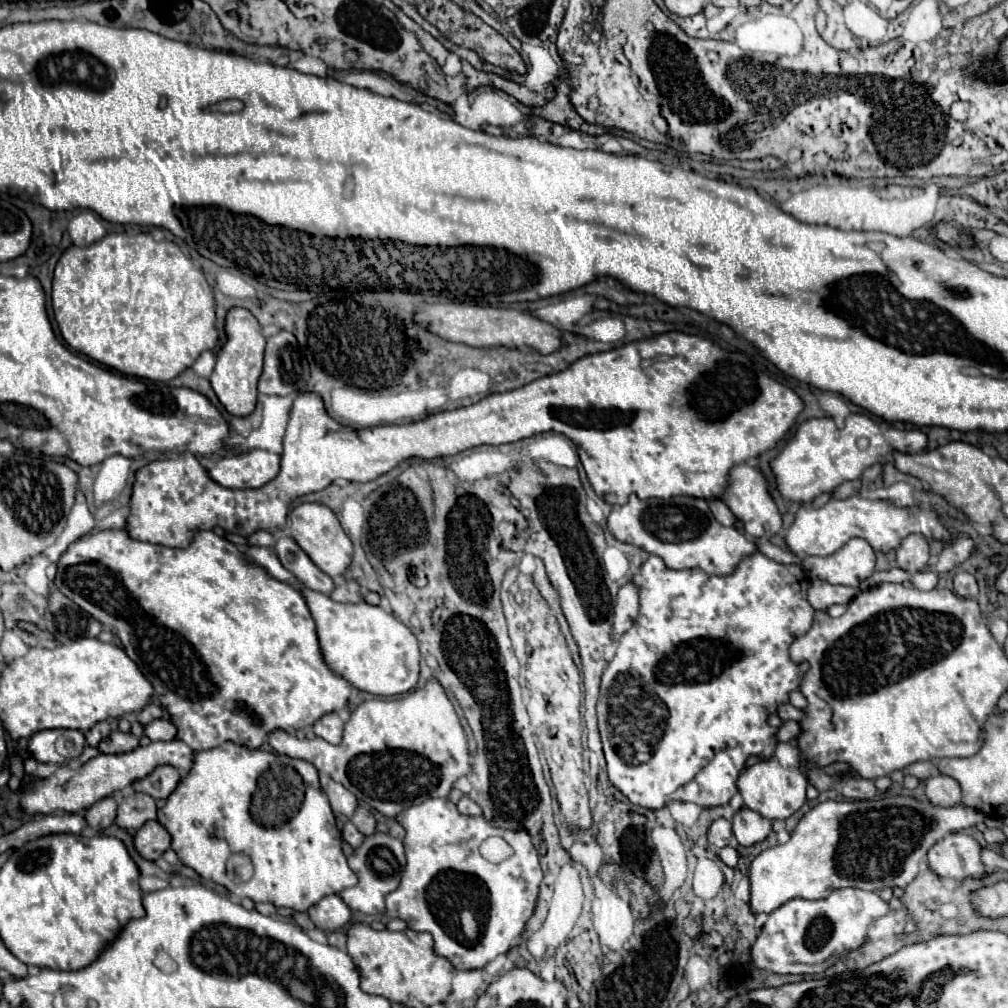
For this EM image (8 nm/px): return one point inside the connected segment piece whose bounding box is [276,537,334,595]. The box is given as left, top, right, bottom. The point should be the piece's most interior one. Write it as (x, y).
(291, 556)

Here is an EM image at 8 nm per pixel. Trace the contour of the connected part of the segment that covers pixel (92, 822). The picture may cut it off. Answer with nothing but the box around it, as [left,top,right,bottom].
[84,797,116,831]

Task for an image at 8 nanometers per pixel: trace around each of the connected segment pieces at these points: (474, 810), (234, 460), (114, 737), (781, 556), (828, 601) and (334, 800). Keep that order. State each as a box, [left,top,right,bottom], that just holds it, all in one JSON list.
[[458,795,482,815],[208,449,280,489],[98,731,138,755],[754,539,800,565],[808,581,856,611],[320,775,358,817]]

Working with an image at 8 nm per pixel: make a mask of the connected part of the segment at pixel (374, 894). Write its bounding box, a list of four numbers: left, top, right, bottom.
[340,833,406,915]

